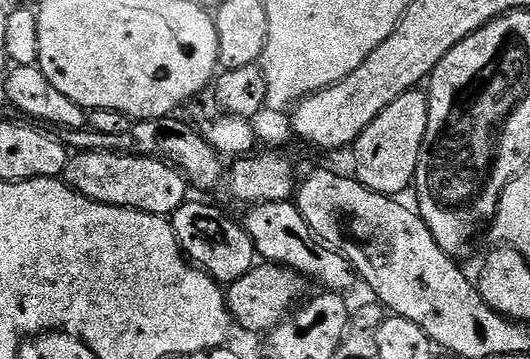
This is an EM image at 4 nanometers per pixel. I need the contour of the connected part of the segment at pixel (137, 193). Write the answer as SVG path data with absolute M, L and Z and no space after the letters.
M103 150L73 153L62 178L73 190L90 200L127 210L141 210L143 214L171 216L190 193L187 178L174 166L168 166L156 158L109 154Z

